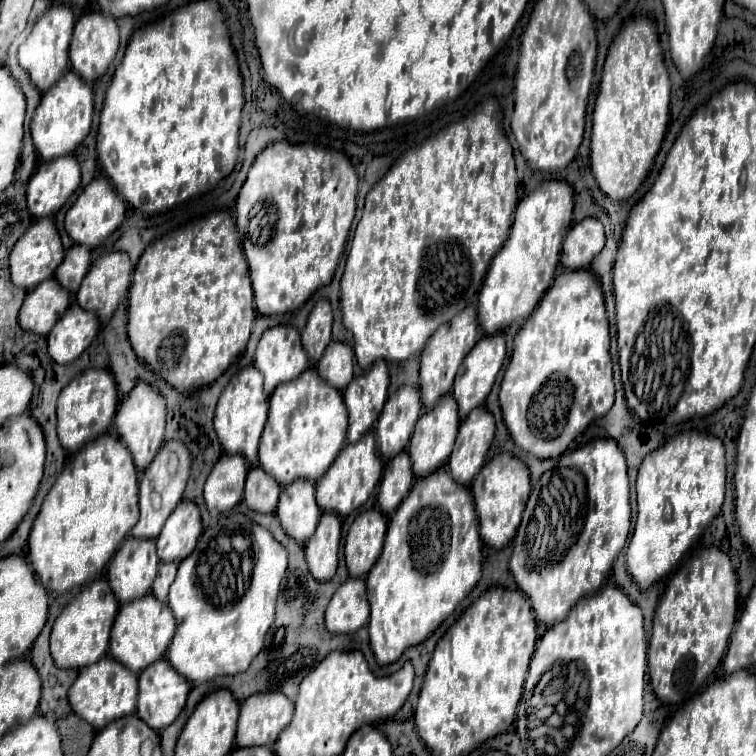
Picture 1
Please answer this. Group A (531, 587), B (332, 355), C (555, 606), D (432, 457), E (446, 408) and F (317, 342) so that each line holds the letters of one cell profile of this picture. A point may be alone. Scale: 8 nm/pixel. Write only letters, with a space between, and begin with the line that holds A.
A C
B
D E
F

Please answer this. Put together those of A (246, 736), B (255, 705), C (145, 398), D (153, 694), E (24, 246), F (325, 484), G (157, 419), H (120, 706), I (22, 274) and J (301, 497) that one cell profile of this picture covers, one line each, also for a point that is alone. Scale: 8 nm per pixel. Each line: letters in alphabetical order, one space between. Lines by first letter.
A B
C G
D
E I
F
H
J

